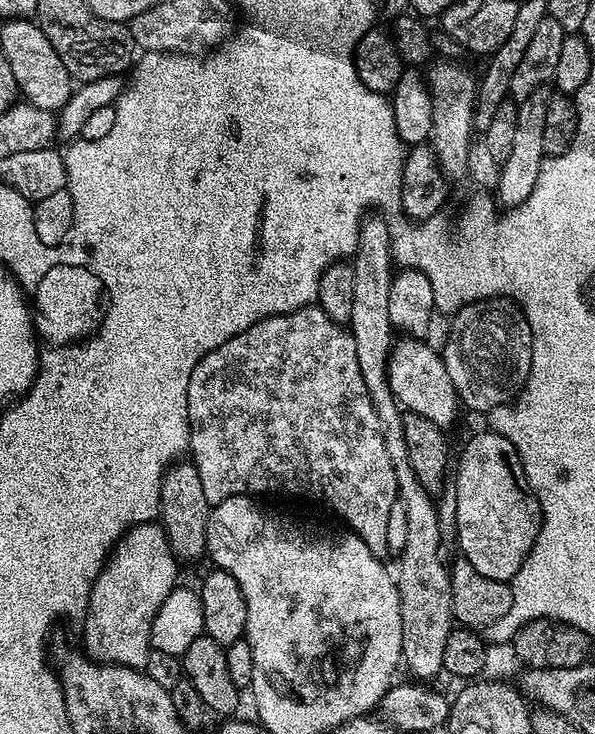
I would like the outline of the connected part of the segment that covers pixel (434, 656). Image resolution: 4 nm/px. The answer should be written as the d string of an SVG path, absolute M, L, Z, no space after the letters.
M372 215L360 225L360 245L351 261L354 270L354 310L350 312L348 324L354 338L354 350L358 354L358 370L362 370L362 378L376 407L380 428L384 431L386 452L394 466L396 490L406 508L406 542L398 552L400 569L394 572L402 614L402 664L416 675L413 677L417 681L428 682L431 676L441 675L446 638L454 627L452 573L446 560L444 564L445 545L436 513L438 504L425 492L422 482L418 482L418 474L414 474L414 466L410 466L404 437L405 413L396 403L396 395L392 393L388 381L388 361L394 343L394 329L390 322L390 286L394 275L392 233L389 221L380 217L383 215Z

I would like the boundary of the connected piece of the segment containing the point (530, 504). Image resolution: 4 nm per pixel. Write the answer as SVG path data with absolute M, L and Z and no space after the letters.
M483 430L477 436L472 436L464 444L460 452L460 461L454 464L454 480L456 485L456 539L460 544L459 555L478 570L486 578L494 578L505 582L511 581L514 574L526 562L526 554L534 546L540 529L540 504L536 495L526 482L526 474L522 462L518 458L518 450L504 436L497 432Z

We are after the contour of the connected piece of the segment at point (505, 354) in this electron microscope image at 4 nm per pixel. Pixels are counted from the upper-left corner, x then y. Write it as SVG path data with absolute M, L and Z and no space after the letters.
M481 298L475 304L466 304L455 313L456 321L448 332L448 341L442 347L444 365L460 396L461 405L472 412L486 414L492 408L509 403L524 387L532 361L532 331L519 304L508 298Z

